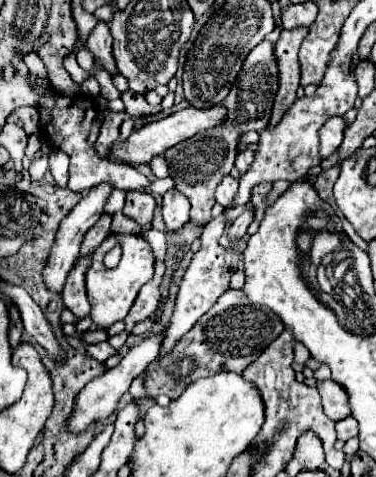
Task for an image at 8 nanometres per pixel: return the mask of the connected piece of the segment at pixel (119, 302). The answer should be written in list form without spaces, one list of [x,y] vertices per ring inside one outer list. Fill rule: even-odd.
[[[115,234],[107,236],[101,242],[101,246],[95,250],[93,264],[91,264],[87,278],[85,278],[93,322],[99,328],[109,328],[115,322],[125,320],[129,308],[133,306],[133,302],[137,298],[137,292],[141,290],[143,284],[147,284],[153,278],[153,272],[155,272],[155,258],[153,258],[149,244],[141,236],[115,236]],[[115,244],[121,246],[123,254],[121,254],[121,260],[115,268],[107,268],[103,264],[103,258],[111,248],[115,248]]]

